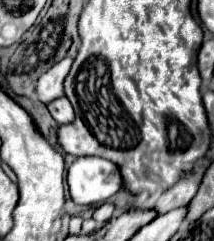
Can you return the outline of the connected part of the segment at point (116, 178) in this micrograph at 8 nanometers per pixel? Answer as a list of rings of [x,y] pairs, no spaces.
[[[81,156],[69,166],[67,184],[75,204],[101,204],[119,192],[123,178],[117,164],[97,156]]]

